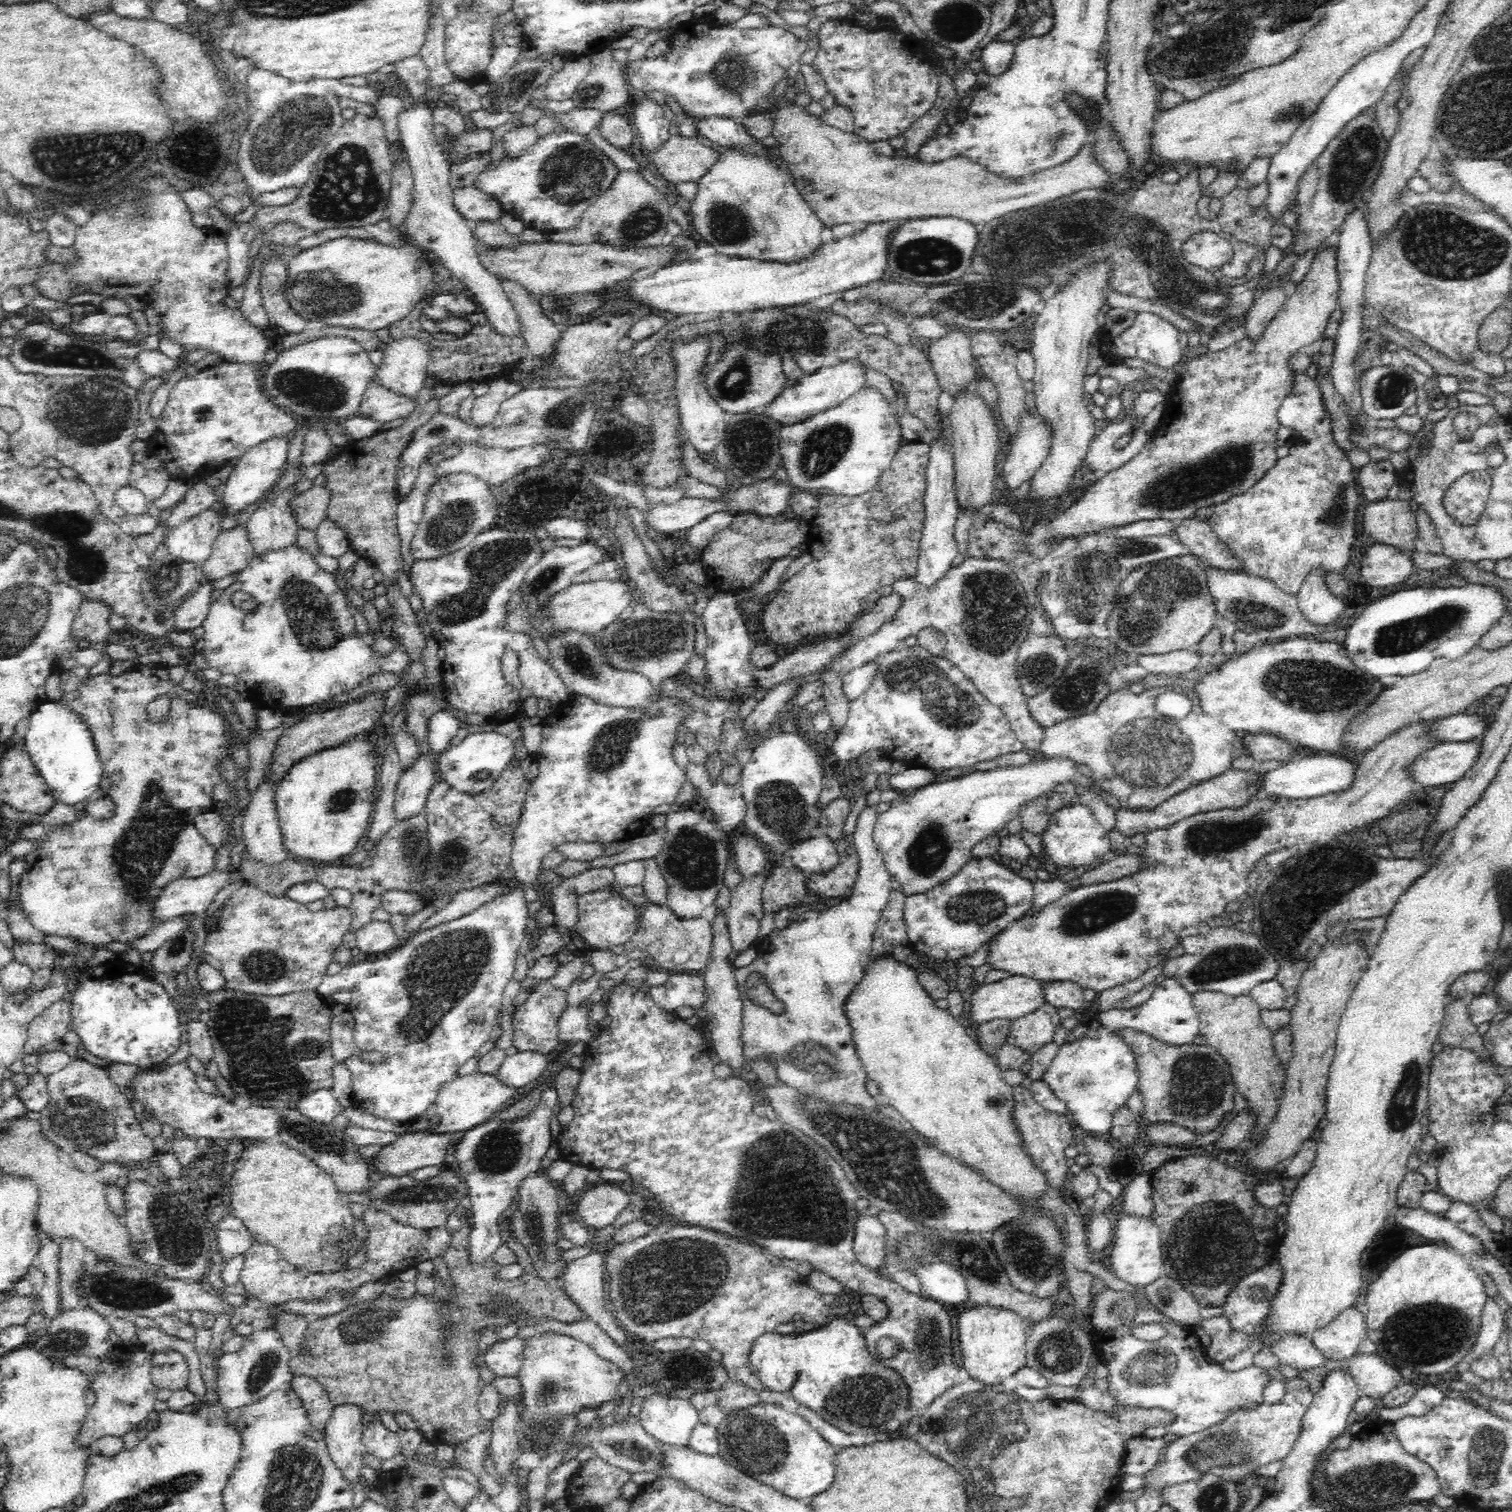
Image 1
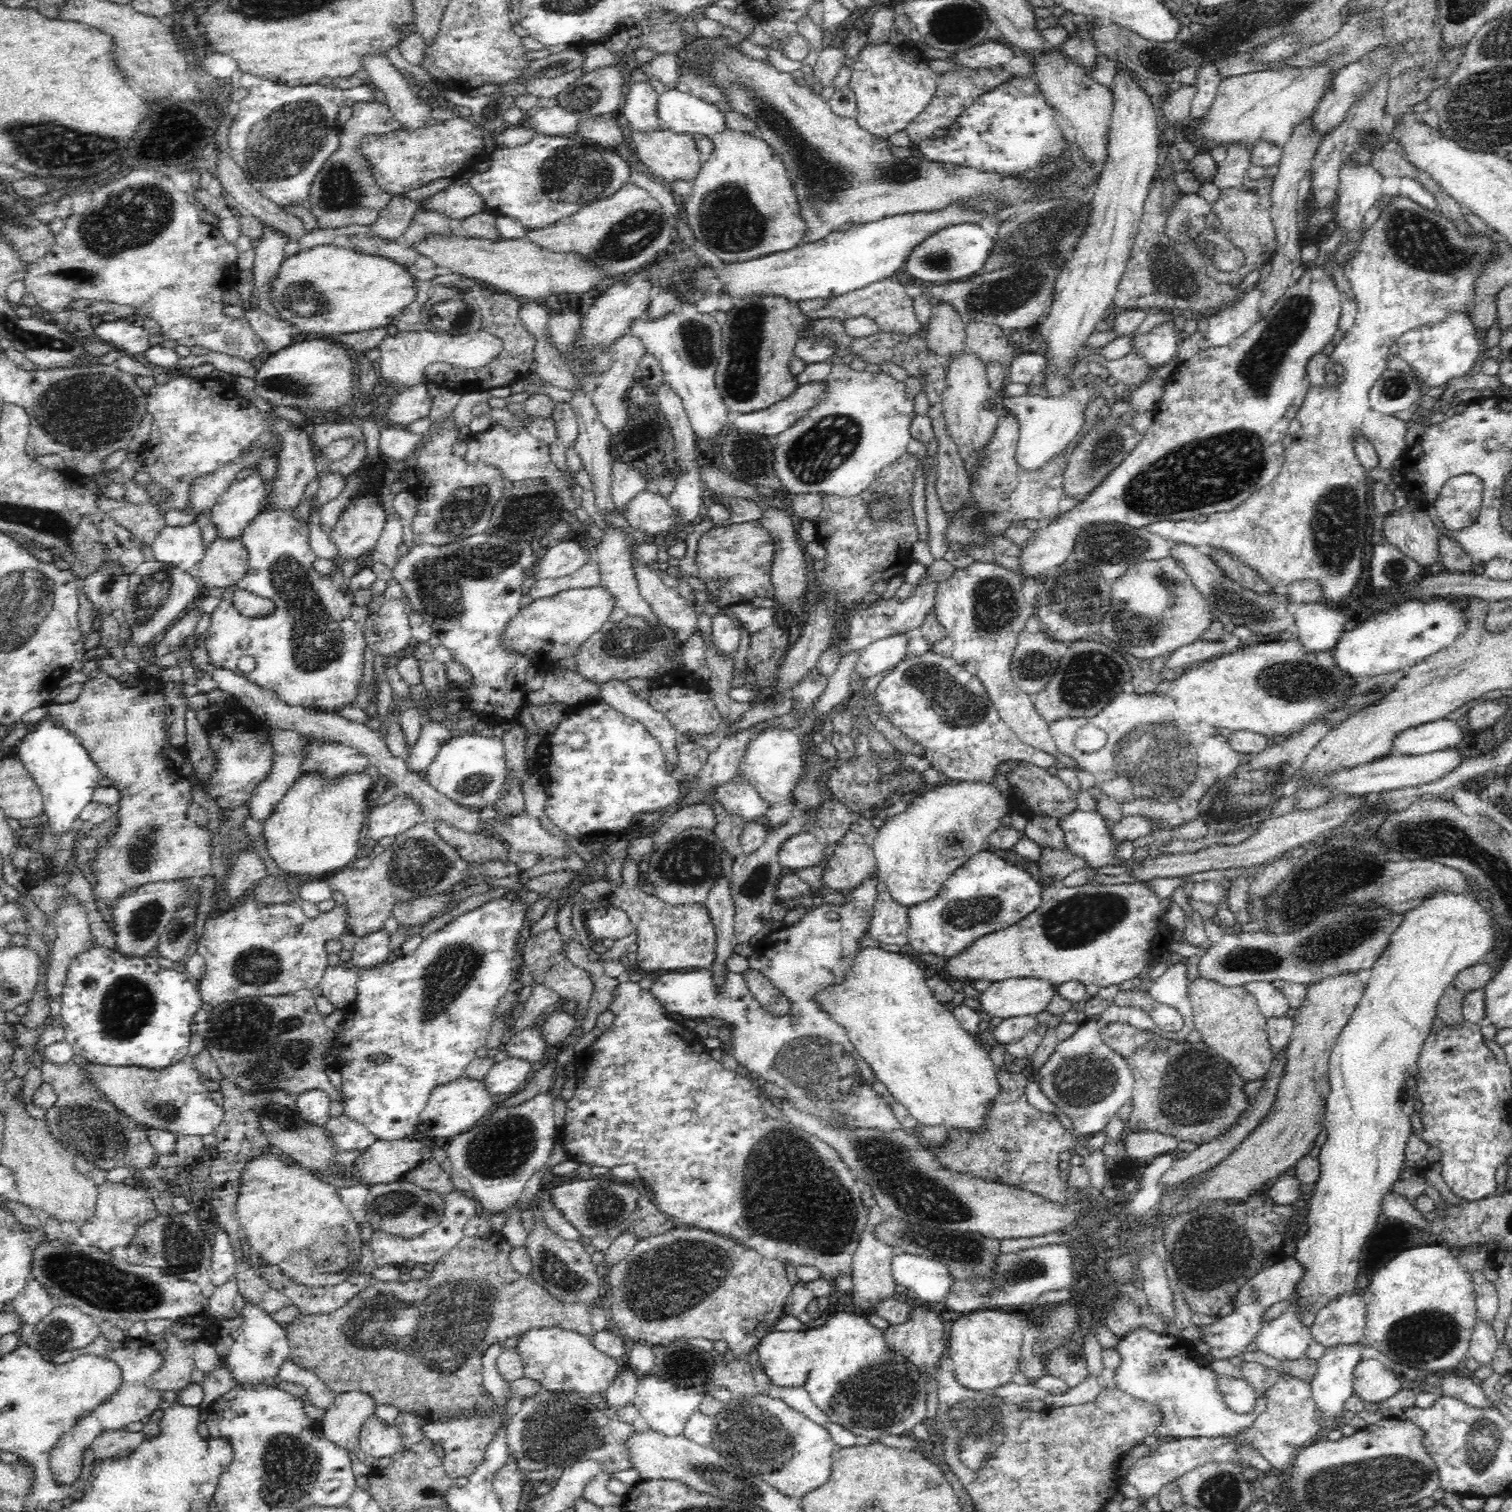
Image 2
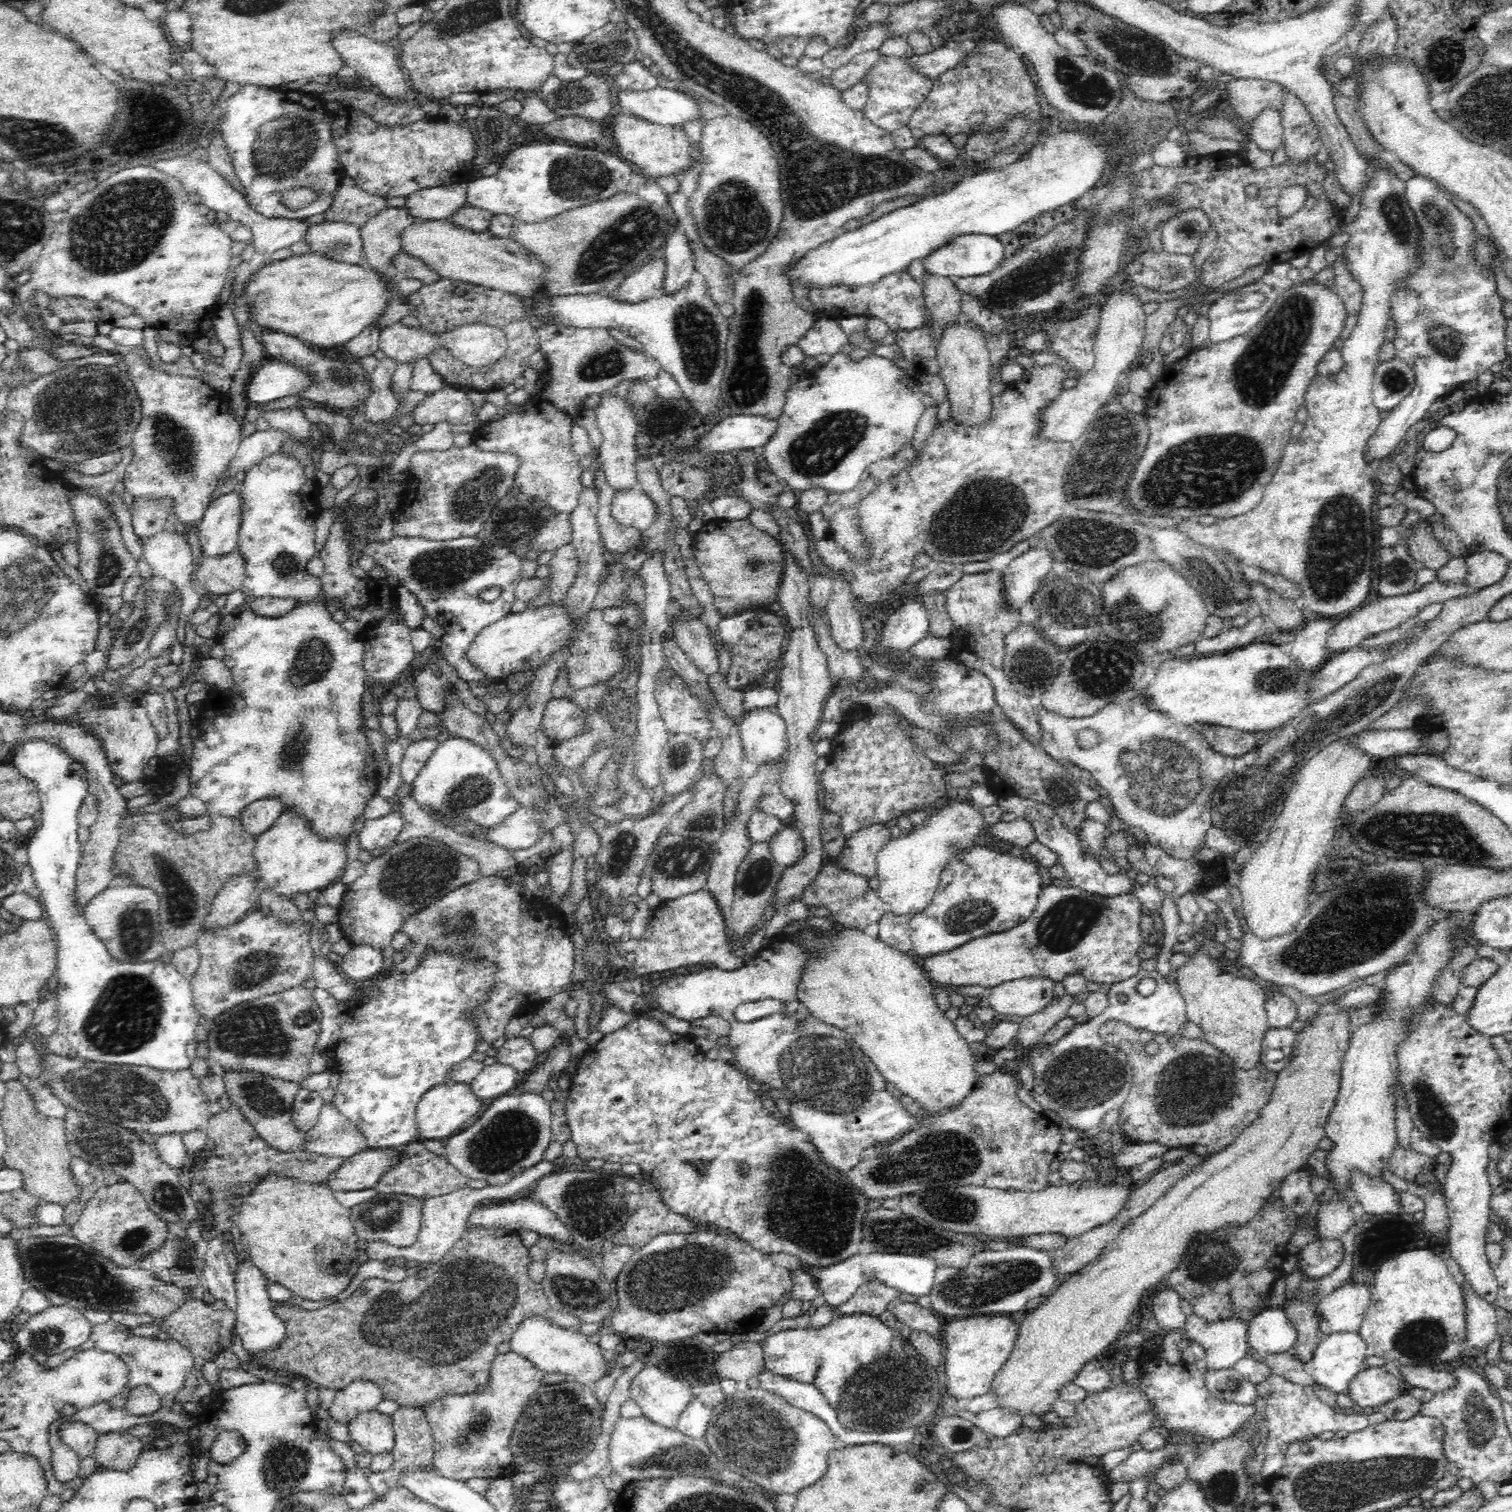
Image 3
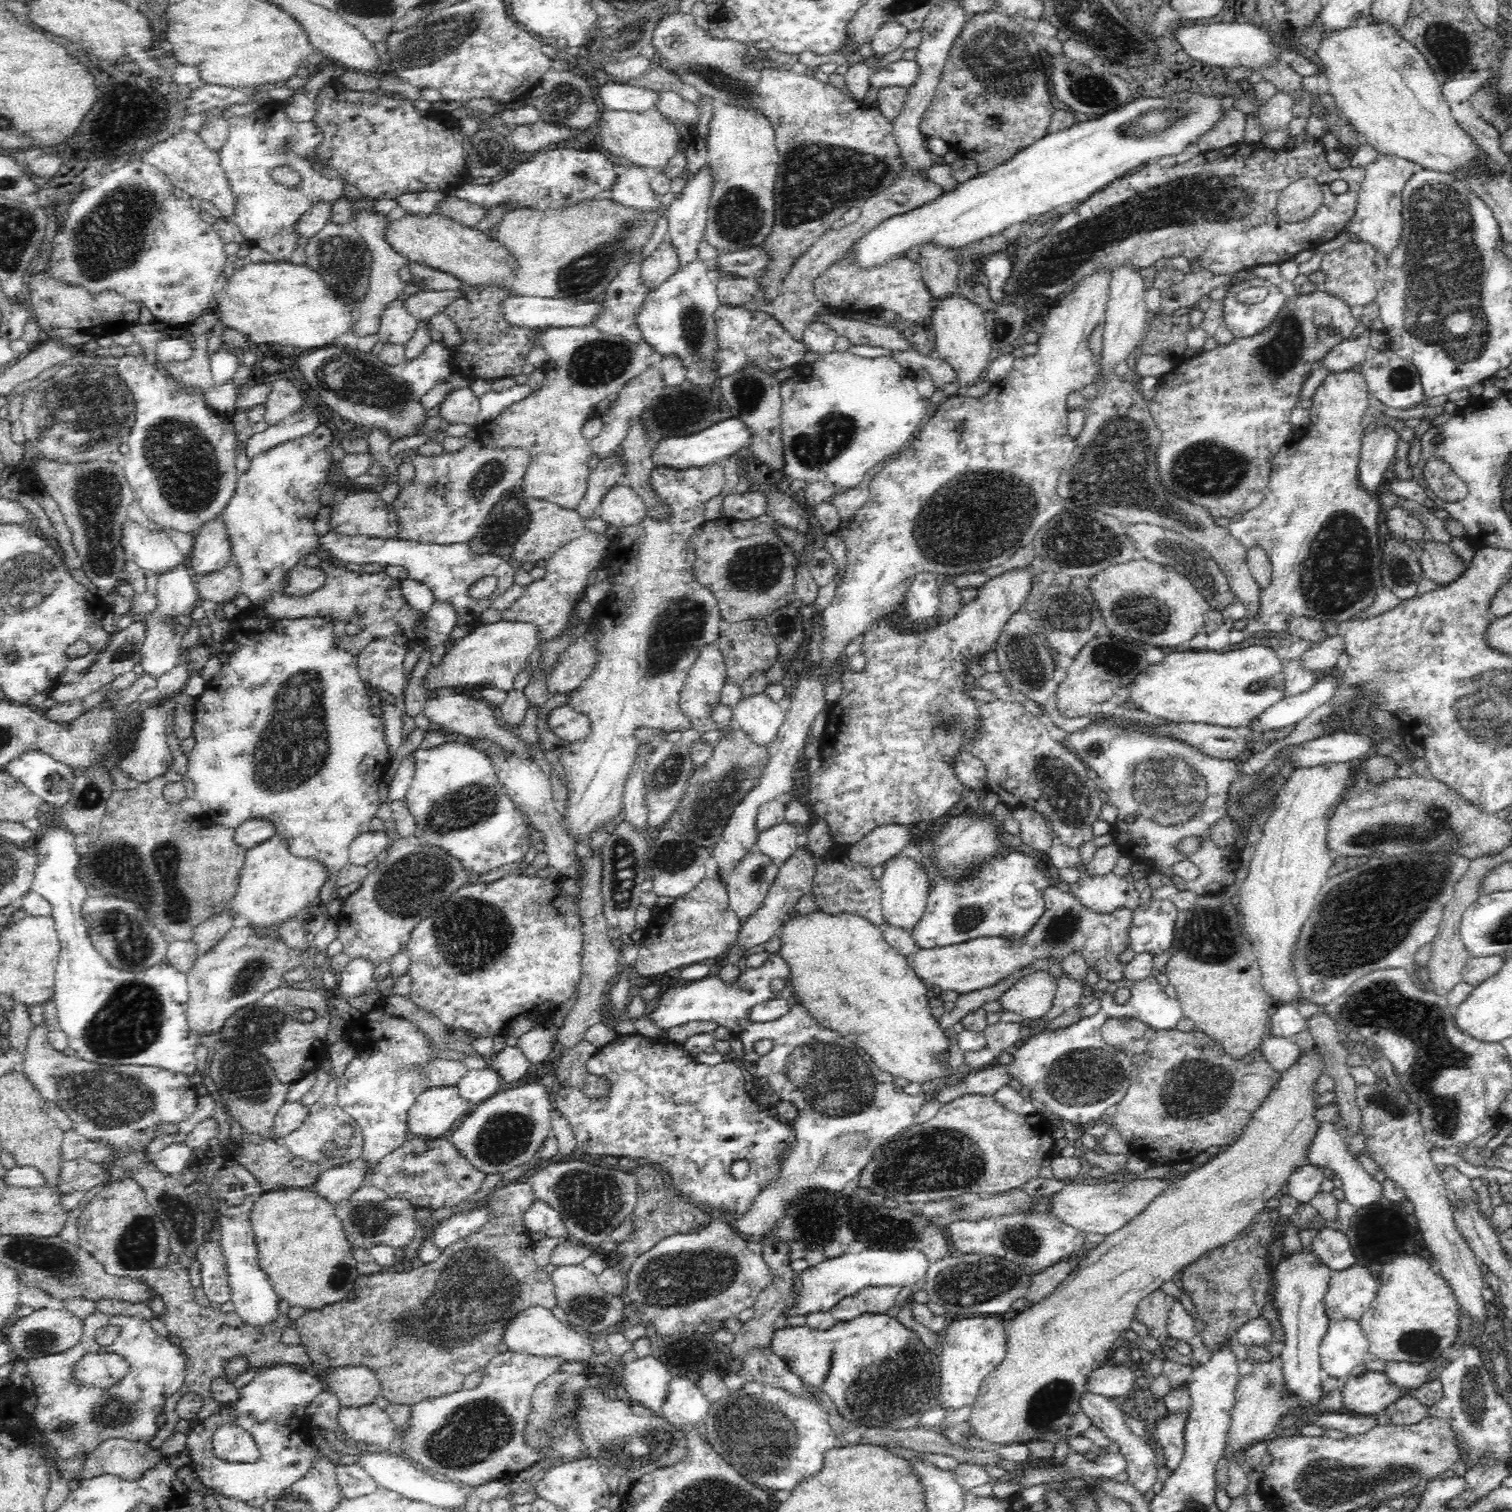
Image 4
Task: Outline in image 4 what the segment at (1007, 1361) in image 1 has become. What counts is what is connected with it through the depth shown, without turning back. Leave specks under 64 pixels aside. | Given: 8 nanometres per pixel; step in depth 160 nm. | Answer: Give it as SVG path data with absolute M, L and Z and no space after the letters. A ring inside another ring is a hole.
M978 1316L954 1320L946 1327L942 1340L940 1384L938 1400L942 1410L952 1413L974 1402L982 1381L993 1371L1006 1354L1006 1322L1000 1318Z

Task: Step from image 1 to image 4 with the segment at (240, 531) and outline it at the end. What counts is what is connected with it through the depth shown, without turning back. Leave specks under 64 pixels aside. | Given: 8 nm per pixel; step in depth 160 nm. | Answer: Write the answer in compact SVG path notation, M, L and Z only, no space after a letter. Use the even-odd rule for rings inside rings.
M231 562L220 572L198 579L196 585L201 600L214 604L233 602L241 590L240 569Z

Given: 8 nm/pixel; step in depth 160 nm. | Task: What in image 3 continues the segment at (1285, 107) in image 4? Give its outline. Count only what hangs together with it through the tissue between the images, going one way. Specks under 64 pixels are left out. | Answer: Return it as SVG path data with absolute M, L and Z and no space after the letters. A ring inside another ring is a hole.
M1267 106L1260 110L1251 125L1247 138L1254 141L1261 150L1275 152L1282 146L1284 128L1278 107Z

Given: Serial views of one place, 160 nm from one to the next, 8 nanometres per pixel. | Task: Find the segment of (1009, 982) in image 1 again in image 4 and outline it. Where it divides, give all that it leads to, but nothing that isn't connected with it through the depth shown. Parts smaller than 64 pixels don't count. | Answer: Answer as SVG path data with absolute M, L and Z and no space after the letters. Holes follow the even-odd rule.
M1032 972L1016 982L999 1002L1003 1009L1016 1012L1032 1023L1044 1019L1052 1009L1058 979L1050 972Z

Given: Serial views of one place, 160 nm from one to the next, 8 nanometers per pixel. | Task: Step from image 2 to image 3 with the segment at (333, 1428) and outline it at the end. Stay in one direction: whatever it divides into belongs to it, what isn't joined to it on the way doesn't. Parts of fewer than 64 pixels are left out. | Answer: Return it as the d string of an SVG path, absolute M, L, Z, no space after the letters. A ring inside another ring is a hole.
M356 1379L335 1390L334 1404L329 1408L333 1420L348 1424L357 1414L374 1410L383 1399L383 1392L378 1384Z

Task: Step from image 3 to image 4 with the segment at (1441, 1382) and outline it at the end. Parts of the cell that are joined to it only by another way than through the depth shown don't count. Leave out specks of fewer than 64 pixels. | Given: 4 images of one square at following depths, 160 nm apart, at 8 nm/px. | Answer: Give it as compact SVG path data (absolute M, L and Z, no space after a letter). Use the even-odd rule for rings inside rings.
M1387 1362L1382 1372L1404 1392L1410 1392L1430 1380L1431 1375L1425 1364L1411 1362Z

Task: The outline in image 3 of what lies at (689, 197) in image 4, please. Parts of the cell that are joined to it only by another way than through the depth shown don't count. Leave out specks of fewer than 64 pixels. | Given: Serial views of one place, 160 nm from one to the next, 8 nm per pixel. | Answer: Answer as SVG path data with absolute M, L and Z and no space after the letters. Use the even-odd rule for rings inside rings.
M679 221L674 225L672 234L666 237L662 253L666 259L666 278L662 290L675 291L690 281L692 274L696 272L694 249Z

